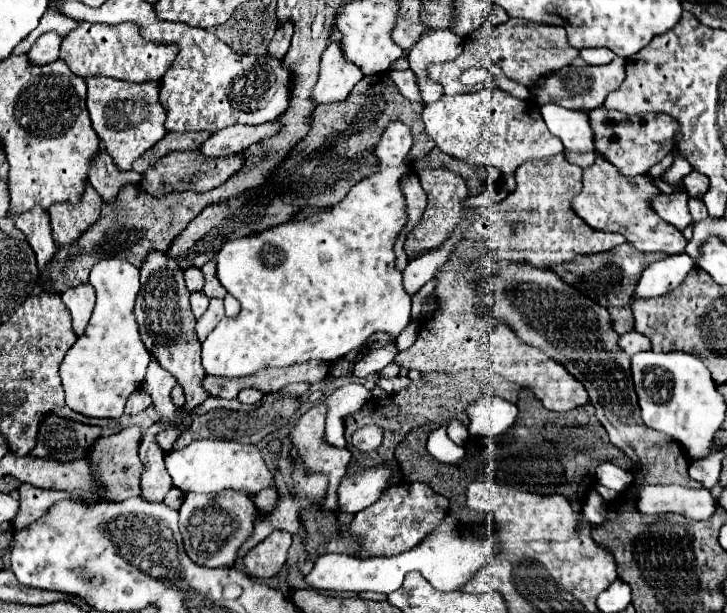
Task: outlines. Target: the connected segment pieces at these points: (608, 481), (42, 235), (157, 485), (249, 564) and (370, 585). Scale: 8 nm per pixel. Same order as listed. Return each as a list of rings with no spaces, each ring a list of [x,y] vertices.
[[[601,462],[596,469],[596,479],[600,485],[614,489],[614,491],[624,491],[632,485],[632,473],[626,469],[620,469],[618,465],[611,462]]]
[[[30,209],[26,217],[12,217],[12,219],[16,221],[16,227],[26,233],[26,239],[36,253],[38,269],[46,269],[56,251],[56,245],[52,241],[48,213],[42,213],[42,209]]]
[[[164,423],[152,425],[146,435],[144,441],[140,445],[140,459],[144,465],[144,471],[140,475],[140,497],[144,501],[154,501],[160,503],[164,499],[164,495],[174,487],[172,479],[164,467],[164,451],[156,445],[154,435],[164,431],[168,427],[164,427]]]
[[[286,531],[270,533],[262,543],[258,543],[242,559],[246,573],[256,579],[274,577],[286,563],[286,551],[288,551],[290,543],[292,543],[290,533],[286,533]]]
[[[448,515],[446,521],[442,521],[442,525],[438,525],[438,529],[434,529],[424,539],[422,545],[418,545],[406,553],[400,553],[394,557],[370,557],[370,559],[358,559],[358,557],[342,555],[342,553],[326,553],[326,555],[320,555],[316,559],[316,563],[310,554],[304,553],[298,560],[298,568],[306,576],[306,583],[316,589],[352,591],[352,593],[376,591],[376,593],[388,595],[402,585],[406,573],[420,571],[436,589],[456,591],[458,587],[462,587],[462,583],[466,583],[472,577],[474,571],[478,571],[482,565],[486,565],[486,561],[490,561],[490,557],[494,557],[494,553],[498,553],[494,537],[490,537],[486,541],[478,541],[478,539],[470,539],[470,537],[464,539],[458,535],[458,521]]]

